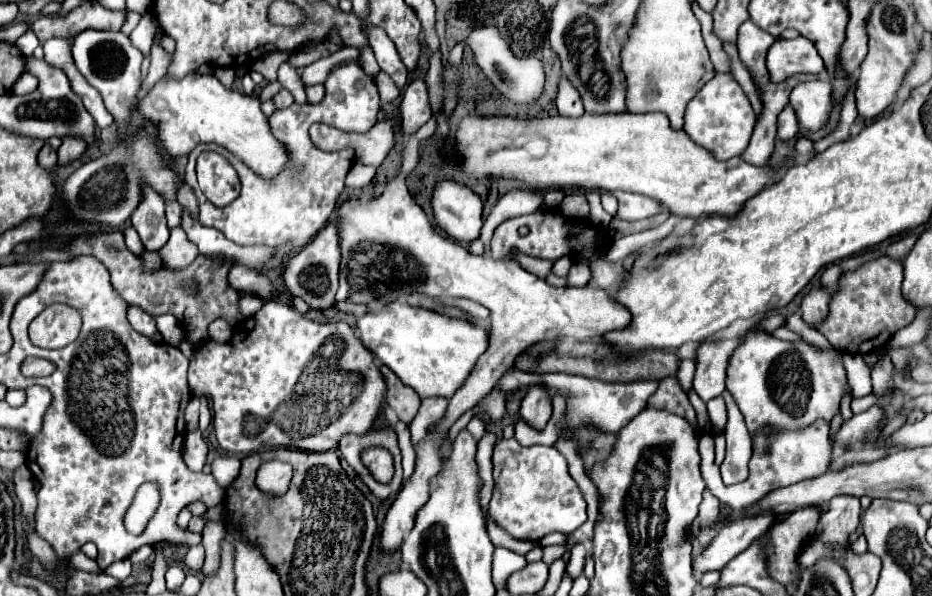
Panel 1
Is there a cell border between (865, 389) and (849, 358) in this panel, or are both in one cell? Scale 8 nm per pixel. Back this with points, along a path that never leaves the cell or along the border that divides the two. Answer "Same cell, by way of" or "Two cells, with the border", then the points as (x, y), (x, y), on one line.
Same cell, by way of (858, 374)

